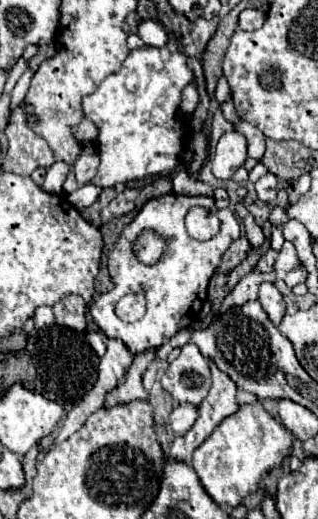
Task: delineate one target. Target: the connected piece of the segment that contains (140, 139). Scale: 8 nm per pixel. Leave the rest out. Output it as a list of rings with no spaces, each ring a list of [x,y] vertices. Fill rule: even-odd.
[[[172,39],[166,47],[144,47],[130,51],[122,69],[102,81],[102,85],[88,97],[84,97],[84,113],[88,119],[96,123],[100,129],[98,135],[98,151],[100,151],[100,167],[96,177],[92,179],[98,187],[114,187],[118,183],[128,183],[144,177],[172,175],[172,171],[180,165],[180,157],[186,143],[186,125],[180,119],[180,99],[182,89],[192,81],[192,71],[186,65],[186,57],[180,47]]]

